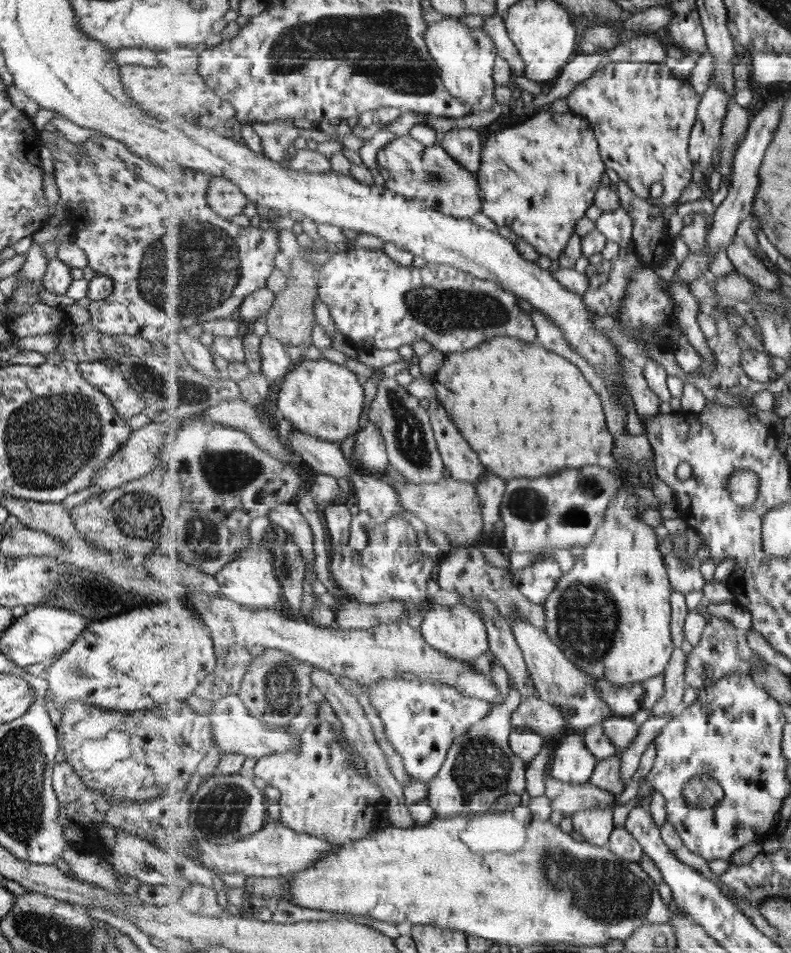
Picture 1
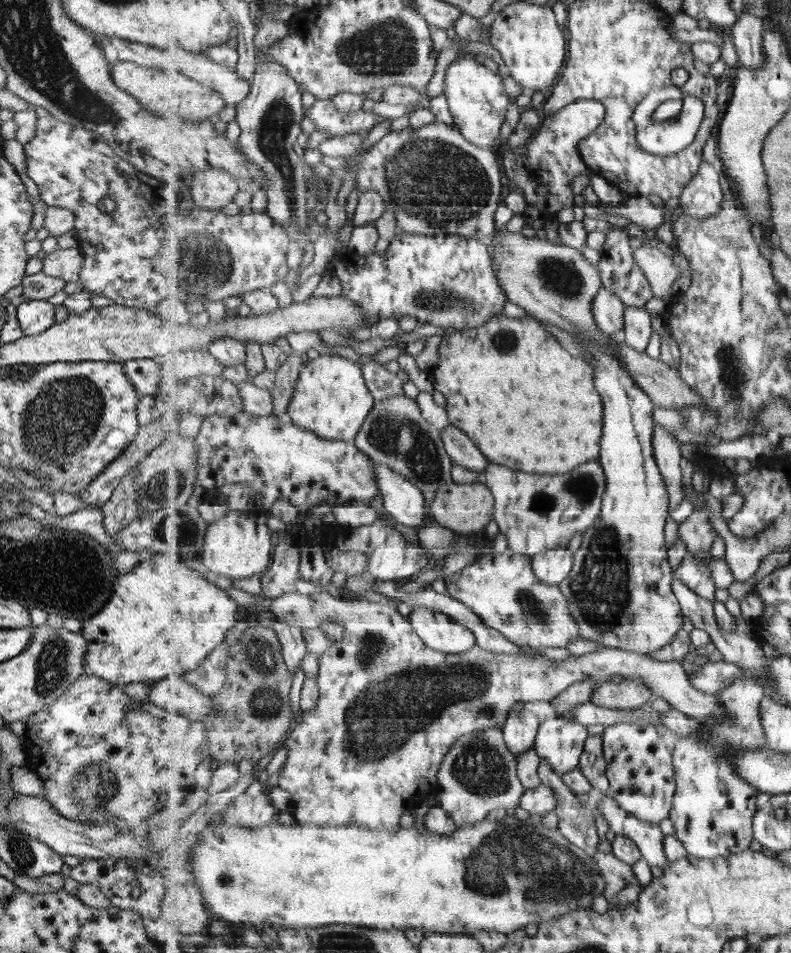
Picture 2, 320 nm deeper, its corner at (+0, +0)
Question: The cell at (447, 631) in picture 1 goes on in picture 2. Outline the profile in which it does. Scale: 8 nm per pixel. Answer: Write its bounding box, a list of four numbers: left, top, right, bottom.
[408,607,476,653]

